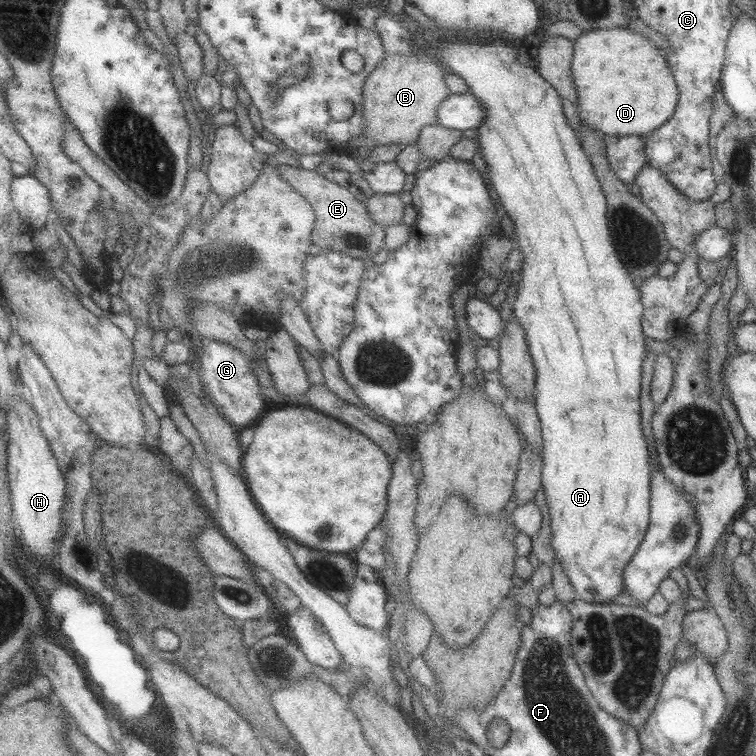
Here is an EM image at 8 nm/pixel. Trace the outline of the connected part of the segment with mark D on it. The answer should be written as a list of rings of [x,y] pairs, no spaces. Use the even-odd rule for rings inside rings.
[[[628,28],[594,29],[573,42],[572,74],[581,123],[601,136],[646,135],[664,125],[676,112],[679,90],[664,51]]]

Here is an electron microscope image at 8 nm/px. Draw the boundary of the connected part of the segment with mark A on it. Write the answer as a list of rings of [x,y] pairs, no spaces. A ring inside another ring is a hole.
[[[442,31],[442,34],[430,34],[430,36],[452,36],[450,40],[446,40],[446,42],[428,42],[426,47],[434,54],[436,59],[439,59],[444,66],[447,67],[450,73],[456,74],[456,76],[460,76],[463,78],[468,86],[468,92],[464,94],[450,94],[446,101],[444,102],[442,108],[440,109],[440,124],[444,125],[445,128],[448,129],[455,129],[460,130],[462,132],[466,132],[467,134],[476,135],[478,137],[478,147],[480,149],[480,153],[484,157],[486,161],[486,165],[488,165],[488,169],[490,169],[490,179],[489,183],[493,187],[494,195],[499,197],[501,200],[502,206],[504,207],[505,213],[509,218],[514,222],[514,229],[512,229],[512,233],[515,233],[515,241],[516,246],[520,249],[520,253],[522,253],[522,259],[524,261],[521,262],[521,278],[518,282],[518,290],[516,295],[516,301],[513,306],[513,313],[515,319],[520,323],[520,326],[524,329],[525,332],[525,339],[528,343],[529,353],[531,354],[535,369],[536,369],[536,382],[535,382],[535,395],[533,402],[535,403],[535,407],[541,420],[541,431],[543,434],[543,469],[541,474],[541,484],[545,490],[545,498],[549,508],[549,515],[551,516],[551,529],[552,529],[552,538],[551,544],[556,550],[556,562],[561,562],[563,564],[563,568],[565,569],[565,574],[569,578],[569,582],[574,587],[574,592],[576,593],[576,599],[584,600],[584,602],[590,603],[612,603],[616,602],[616,599],[620,596],[620,594],[626,592],[626,586],[624,585],[624,569],[626,565],[632,560],[634,554],[638,550],[639,544],[643,541],[645,537],[646,531],[649,527],[649,518],[651,513],[651,506],[650,506],[650,497],[651,497],[651,468],[648,465],[650,462],[650,454],[648,452],[648,447],[646,443],[646,436],[642,433],[642,424],[640,423],[640,395],[641,395],[641,388],[642,388],[642,377],[643,377],[643,362],[646,358],[648,346],[646,345],[646,335],[644,334],[642,328],[642,319],[644,314],[644,305],[641,301],[641,294],[639,291],[638,283],[634,280],[633,276],[630,274],[626,265],[620,261],[620,256],[618,256],[618,252],[616,252],[616,248],[612,242],[611,234],[610,234],[610,227],[607,217],[607,198],[605,197],[604,191],[597,180],[596,174],[594,174],[594,170],[590,159],[586,155],[586,152],[582,149],[580,144],[580,140],[578,140],[577,134],[571,128],[570,124],[568,124],[568,120],[563,112],[562,106],[562,99],[559,95],[559,92],[550,84],[538,71],[538,68],[532,67],[526,64],[523,60],[519,59],[518,49],[519,45],[518,42],[514,39],[507,39],[504,37],[488,37],[488,38],[462,38],[462,36],[454,36],[454,34],[450,34],[448,31]]]

